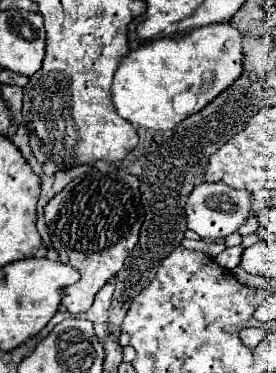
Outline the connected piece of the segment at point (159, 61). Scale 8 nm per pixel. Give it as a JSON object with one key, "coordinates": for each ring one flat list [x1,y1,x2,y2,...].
{"coordinates":[[209,24,195,28,181,36,169,36,165,40,153,40,153,44,141,44,137,50,131,50,113,78,113,104,121,118,129,120,133,126,149,130,171,130,185,116,173,112,171,100,181,90,191,90,197,94,197,110,207,106,221,90,225,90,241,74,241,34,229,24]]}

